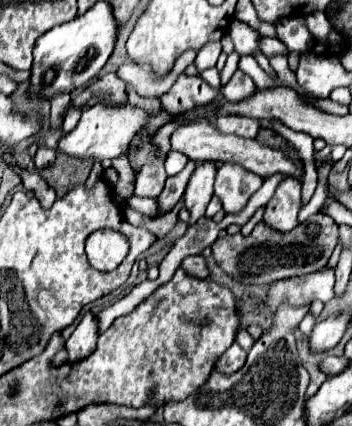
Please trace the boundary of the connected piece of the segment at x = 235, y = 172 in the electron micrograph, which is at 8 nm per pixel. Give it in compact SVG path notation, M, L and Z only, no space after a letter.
M223 163L217 178L215 178L215 194L223 202L223 210L227 214L237 214L241 212L249 198L261 188L263 178L239 164Z

